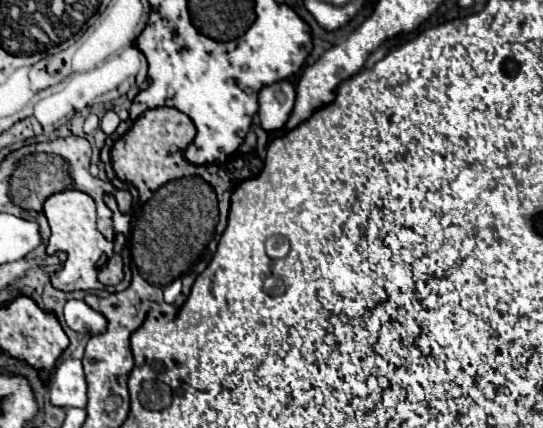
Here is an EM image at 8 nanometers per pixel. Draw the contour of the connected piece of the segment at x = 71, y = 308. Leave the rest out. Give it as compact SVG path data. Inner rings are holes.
M68 300L64 306L64 320L66 324L80 334L102 334L106 332L106 318L86 306L84 300Z

